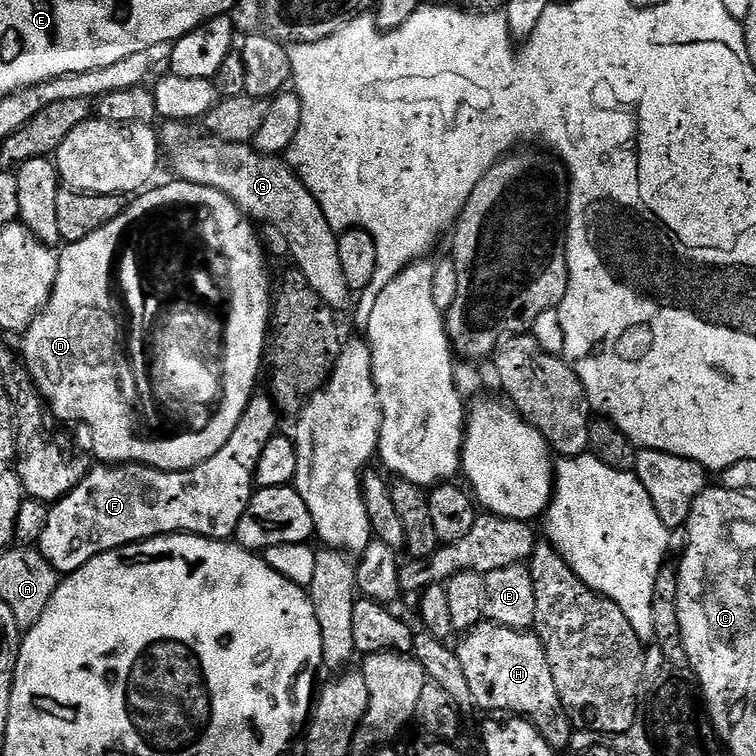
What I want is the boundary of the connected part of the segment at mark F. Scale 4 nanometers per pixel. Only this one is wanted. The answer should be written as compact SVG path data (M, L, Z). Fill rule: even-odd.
M253 395L252 401L239 420L234 434L230 434L230 442L214 454L214 458L206 458L198 466L185 472L164 472L161 468L150 468L146 464L118 464L115 466L96 466L82 478L82 482L70 494L55 501L49 507L49 520L38 543L40 552L61 574L76 572L90 558L115 548L124 548L127 544L140 544L143 540L153 540L156 536L205 536L208 540L231 541L236 535L238 522L242 522L242 514L246 514L246 506L252 501L252 493L256 483L256 467L258 458L262 458L262 450L270 442L270 438L278 435L276 428L282 421L281 413L271 395Z

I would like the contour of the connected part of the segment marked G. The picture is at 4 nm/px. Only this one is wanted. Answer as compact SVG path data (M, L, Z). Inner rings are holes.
M168 122L163 127L162 144L165 149L185 143L176 152L175 175L179 179L219 188L227 192L253 221L269 220L288 243L291 263L302 274L306 274L308 284L317 291L322 302L337 310L347 306L350 293L338 259L339 235L330 226L330 222L326 222L326 214L322 214L322 206L318 206L314 194L306 190L304 183L297 178L287 162L280 156L267 156L256 151L251 143L218 140L211 134L188 140L188 132L184 129L187 127L180 122Z

